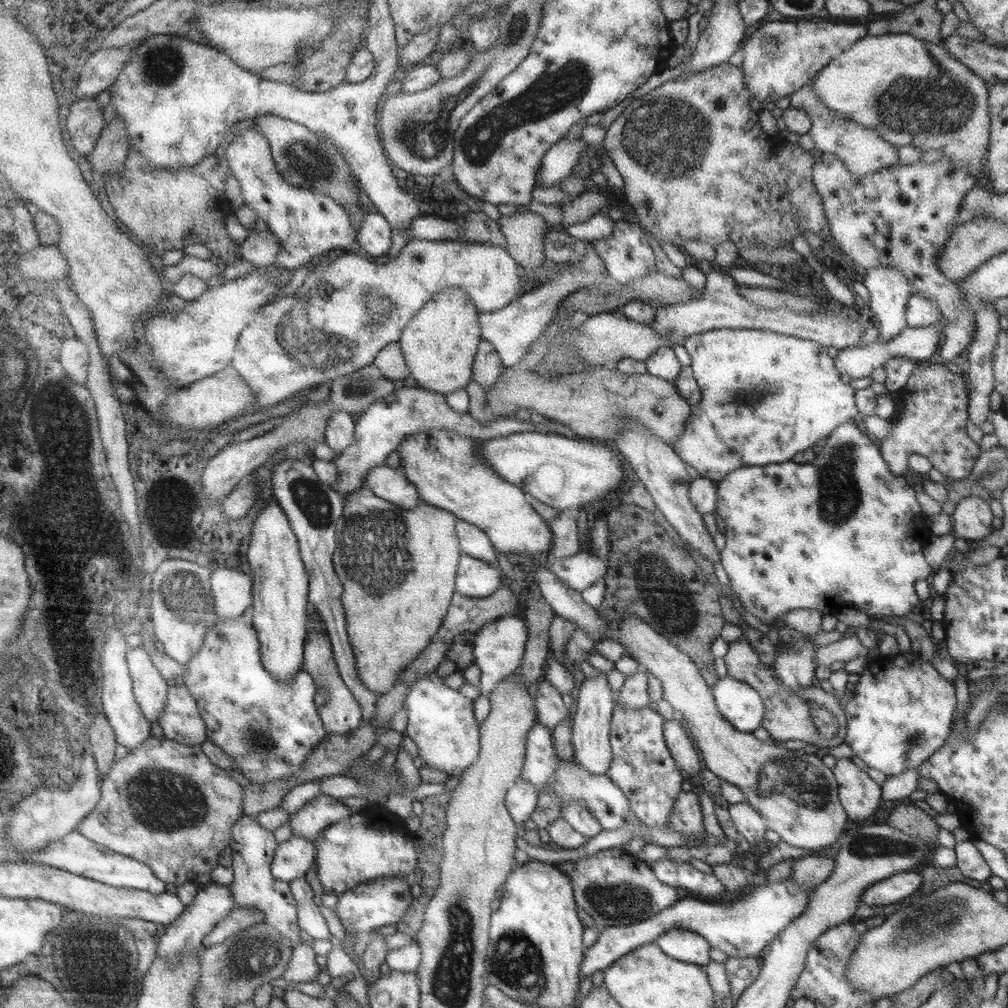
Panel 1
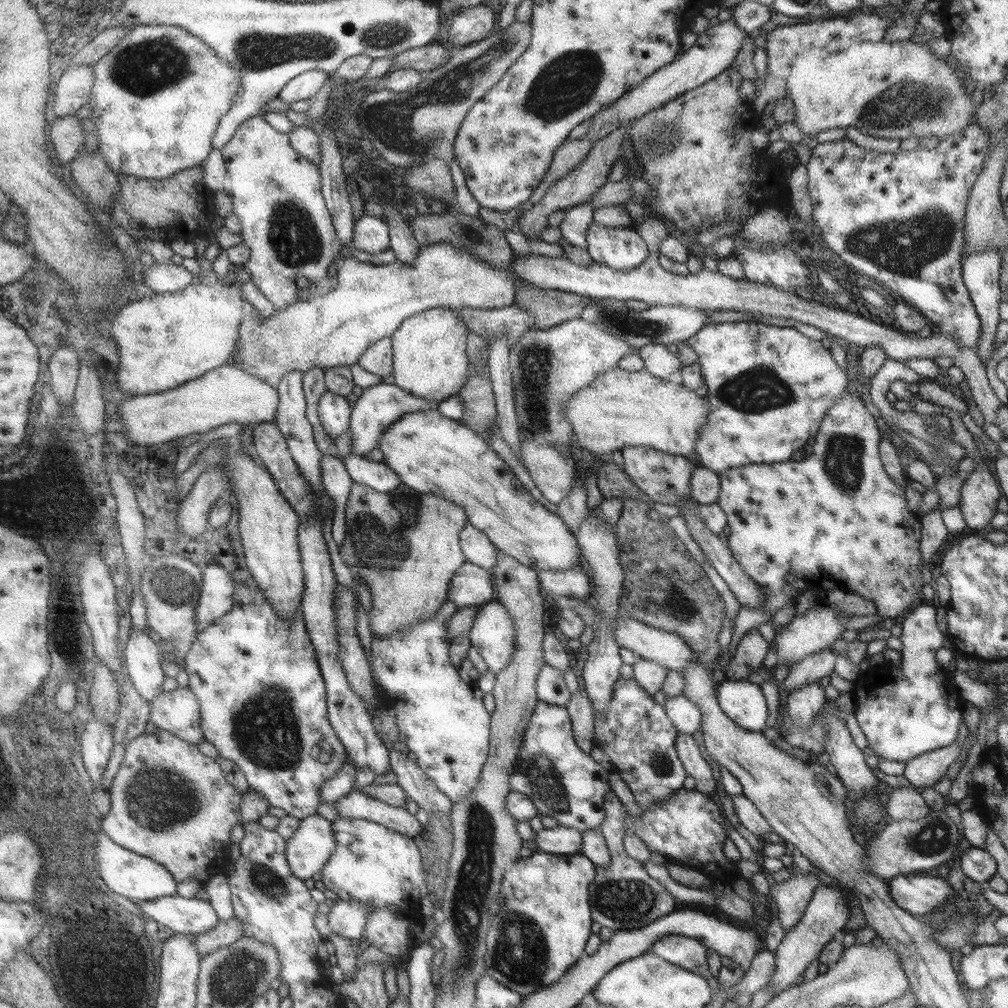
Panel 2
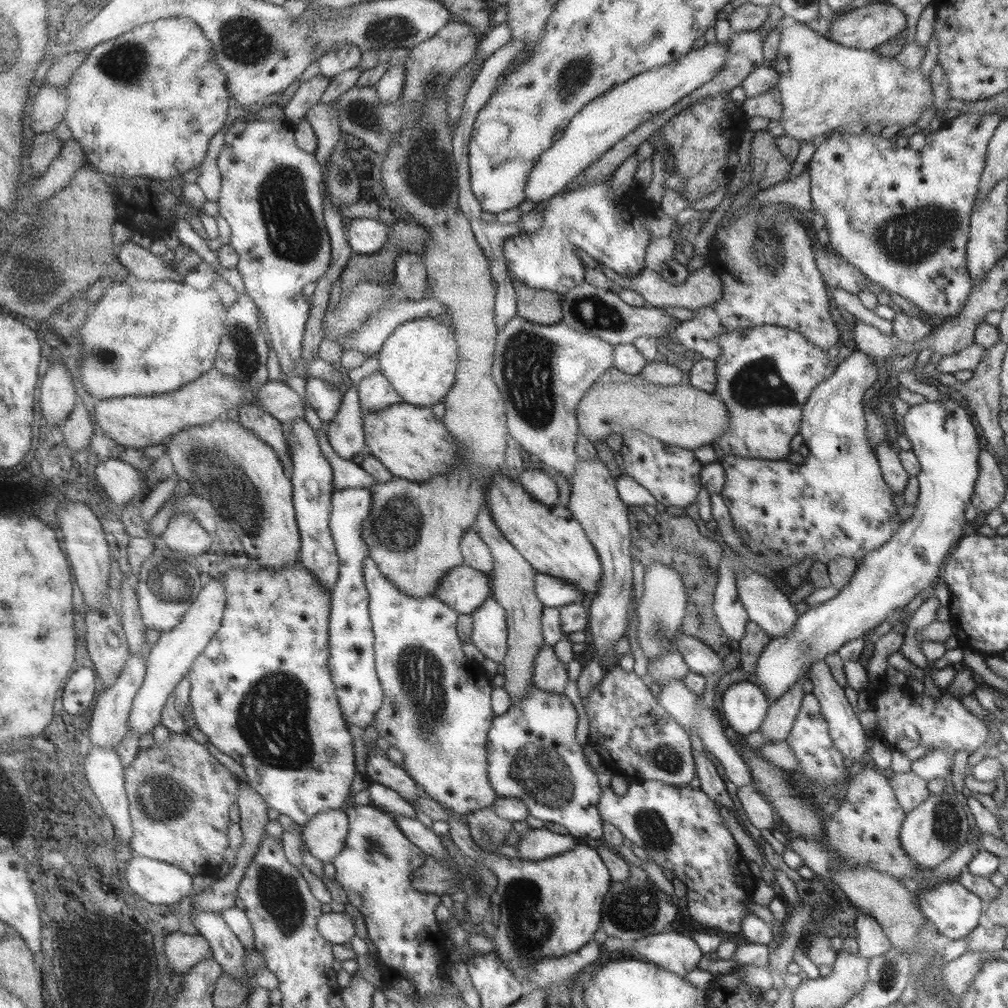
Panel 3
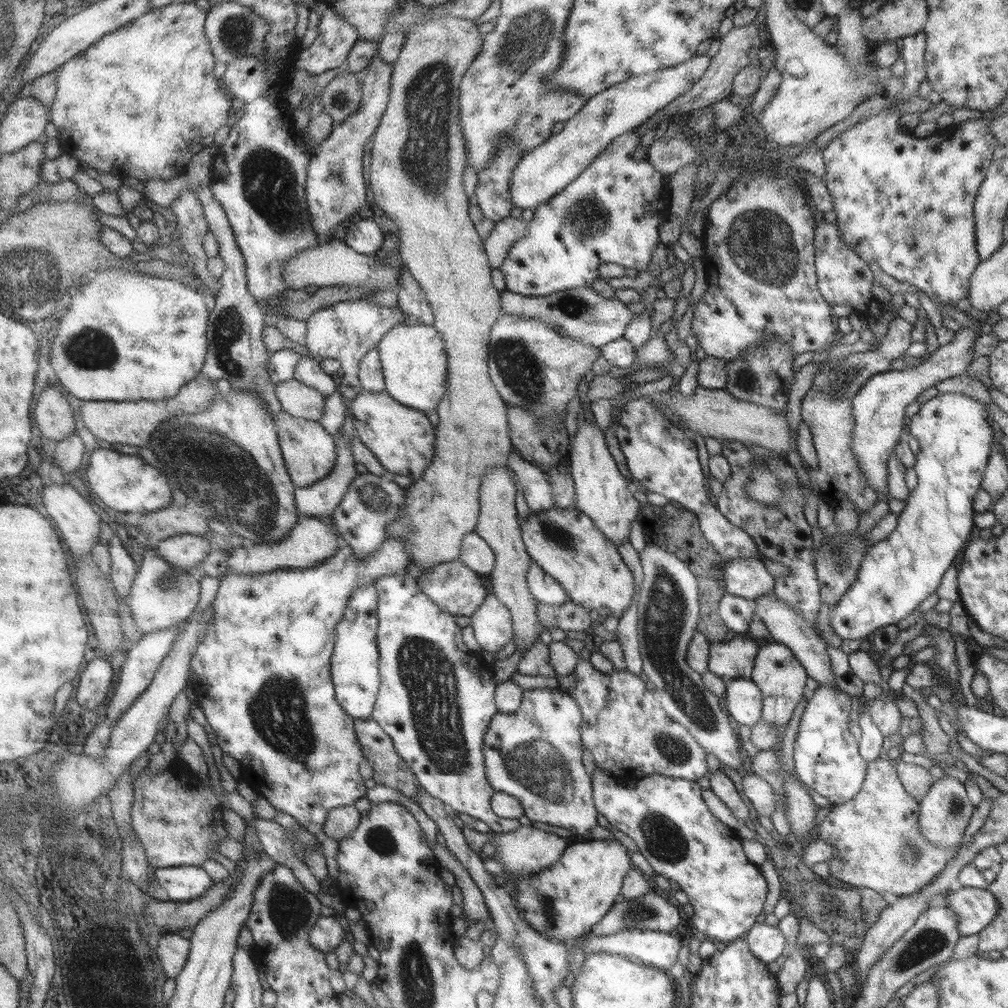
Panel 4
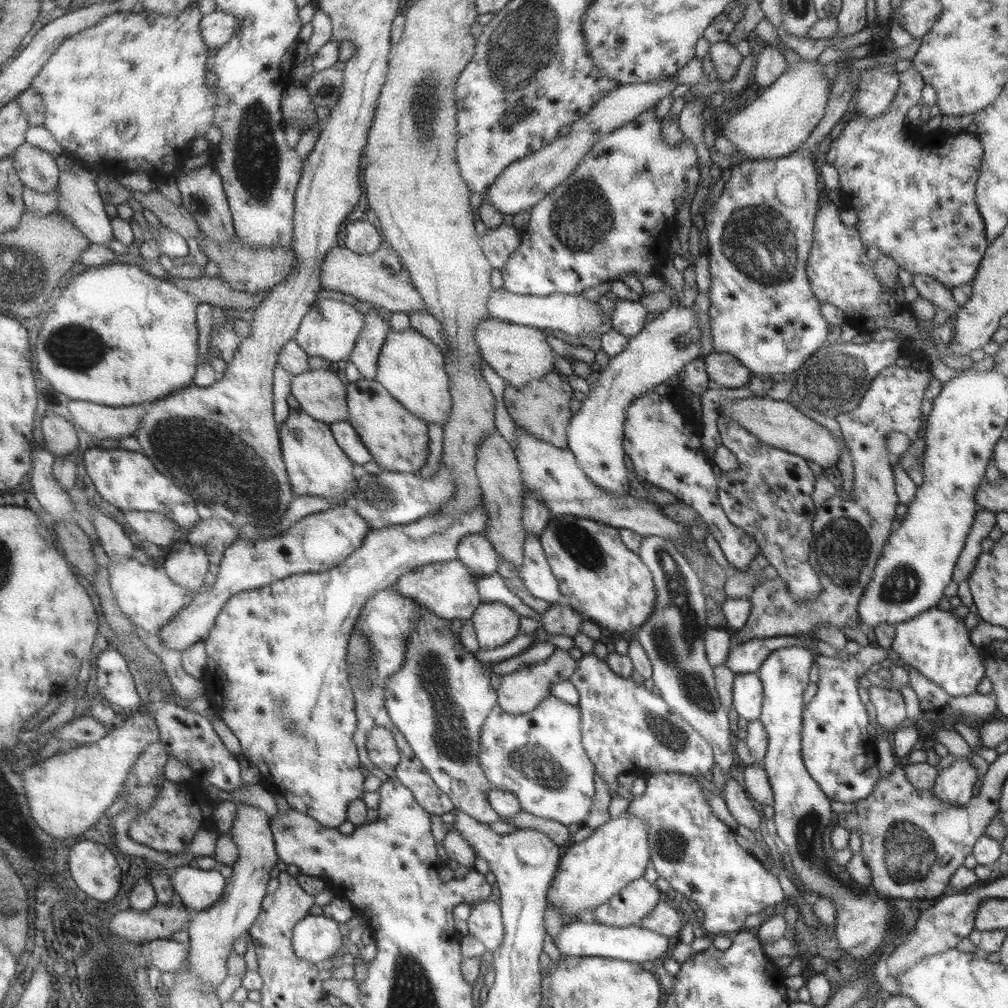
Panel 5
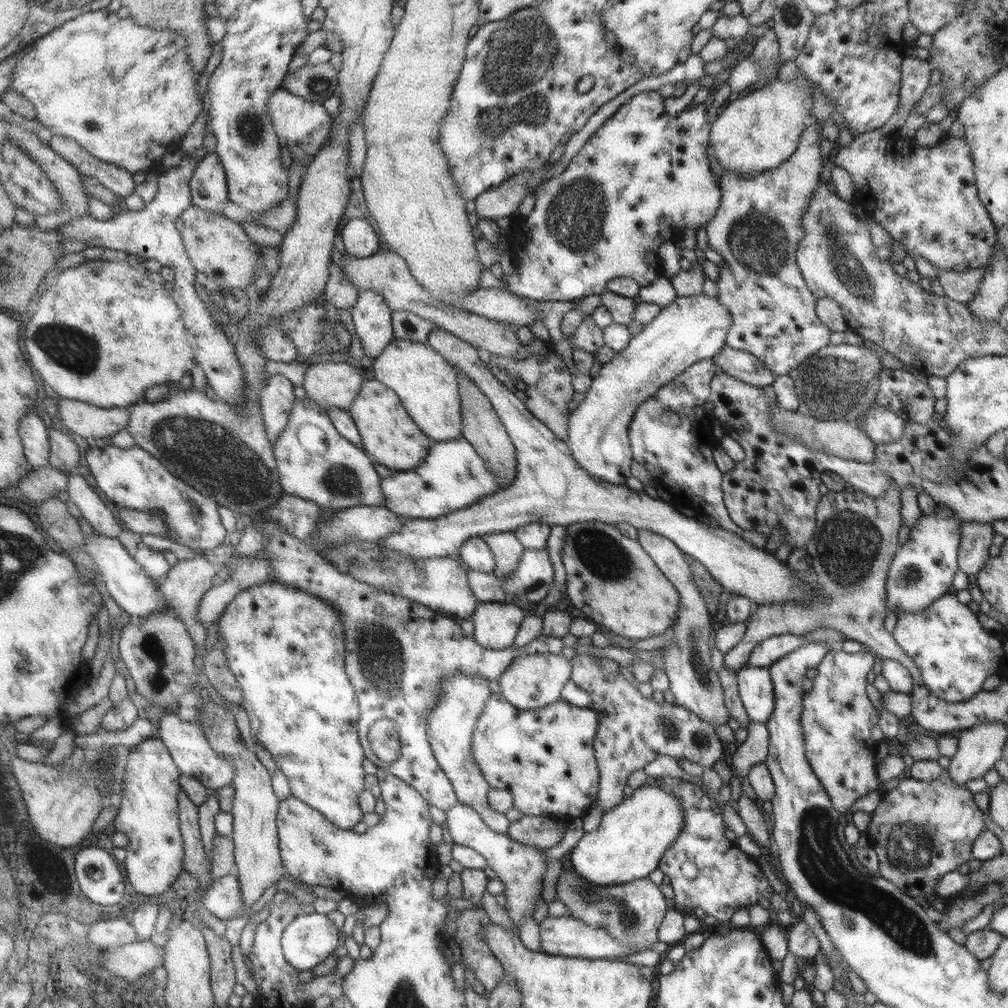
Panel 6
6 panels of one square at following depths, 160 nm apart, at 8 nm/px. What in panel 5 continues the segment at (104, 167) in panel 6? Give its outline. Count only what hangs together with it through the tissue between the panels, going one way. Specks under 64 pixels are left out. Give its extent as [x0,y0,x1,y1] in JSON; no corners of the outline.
[131,190,200,238]

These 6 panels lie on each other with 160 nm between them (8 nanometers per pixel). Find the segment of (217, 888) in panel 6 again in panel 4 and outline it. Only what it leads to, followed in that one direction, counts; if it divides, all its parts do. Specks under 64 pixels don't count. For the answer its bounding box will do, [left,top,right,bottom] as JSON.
[151,867,213,901]

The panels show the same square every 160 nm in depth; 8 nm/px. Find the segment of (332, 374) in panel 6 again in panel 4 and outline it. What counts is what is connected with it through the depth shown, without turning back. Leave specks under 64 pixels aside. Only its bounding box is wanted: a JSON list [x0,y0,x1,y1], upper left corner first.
[274,379,325,421]

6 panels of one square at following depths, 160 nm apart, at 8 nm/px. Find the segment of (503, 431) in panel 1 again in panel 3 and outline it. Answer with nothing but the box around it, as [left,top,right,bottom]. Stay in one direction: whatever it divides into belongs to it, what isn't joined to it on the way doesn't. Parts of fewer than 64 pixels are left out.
[356,372,402,413]

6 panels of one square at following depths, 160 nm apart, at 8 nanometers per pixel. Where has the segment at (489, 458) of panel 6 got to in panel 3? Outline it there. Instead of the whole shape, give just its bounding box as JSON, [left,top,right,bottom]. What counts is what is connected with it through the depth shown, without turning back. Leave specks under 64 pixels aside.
[471,504,544,703]

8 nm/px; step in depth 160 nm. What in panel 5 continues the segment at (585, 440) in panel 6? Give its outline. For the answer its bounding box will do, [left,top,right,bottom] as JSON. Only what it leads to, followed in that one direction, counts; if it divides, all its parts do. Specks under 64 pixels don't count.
[566,304,707,496]

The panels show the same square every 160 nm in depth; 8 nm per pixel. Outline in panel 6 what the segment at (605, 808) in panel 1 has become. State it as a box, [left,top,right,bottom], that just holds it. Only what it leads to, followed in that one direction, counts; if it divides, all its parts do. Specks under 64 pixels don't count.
[471,692,598,821]

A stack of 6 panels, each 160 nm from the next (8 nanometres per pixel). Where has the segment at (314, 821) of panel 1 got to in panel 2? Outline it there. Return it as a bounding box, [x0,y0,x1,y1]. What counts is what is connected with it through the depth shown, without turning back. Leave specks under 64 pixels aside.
[334,791,422,838]

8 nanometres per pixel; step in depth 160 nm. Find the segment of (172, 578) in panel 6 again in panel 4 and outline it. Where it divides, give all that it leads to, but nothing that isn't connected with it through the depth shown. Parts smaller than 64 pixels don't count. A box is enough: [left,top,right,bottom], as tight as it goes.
[156,534,210,570]

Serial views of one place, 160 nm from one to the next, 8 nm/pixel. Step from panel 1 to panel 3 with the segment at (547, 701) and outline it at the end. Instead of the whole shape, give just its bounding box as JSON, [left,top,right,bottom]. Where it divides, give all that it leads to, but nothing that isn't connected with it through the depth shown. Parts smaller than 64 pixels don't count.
[532,644,568,694]

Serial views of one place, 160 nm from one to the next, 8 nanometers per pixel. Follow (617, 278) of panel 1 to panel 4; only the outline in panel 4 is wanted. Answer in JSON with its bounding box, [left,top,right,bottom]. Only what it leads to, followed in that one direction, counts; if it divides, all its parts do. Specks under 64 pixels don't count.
[498,128,668,296]

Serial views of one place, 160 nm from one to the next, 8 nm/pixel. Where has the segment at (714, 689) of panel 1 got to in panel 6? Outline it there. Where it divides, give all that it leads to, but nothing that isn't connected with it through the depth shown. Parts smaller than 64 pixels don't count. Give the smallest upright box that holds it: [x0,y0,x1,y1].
[736,666,773,724]

